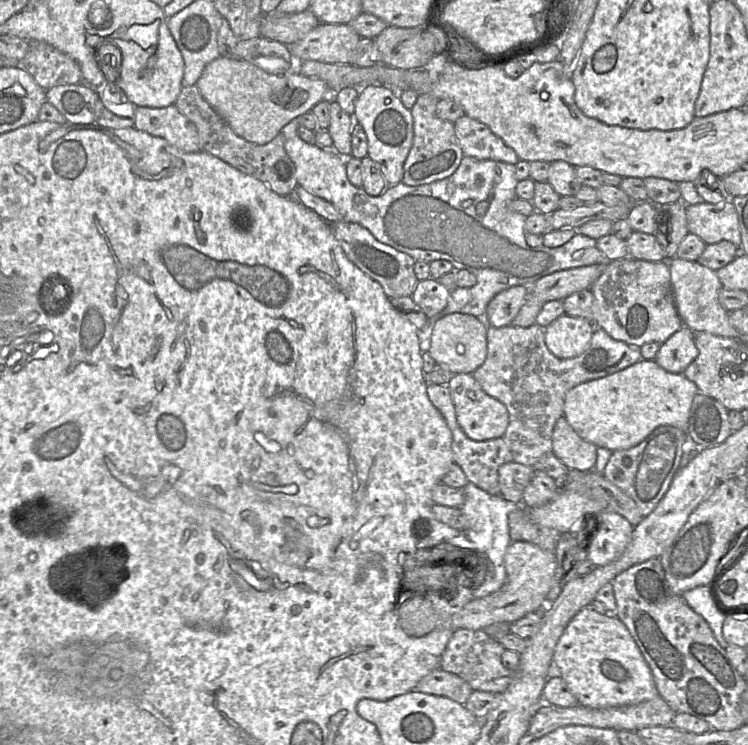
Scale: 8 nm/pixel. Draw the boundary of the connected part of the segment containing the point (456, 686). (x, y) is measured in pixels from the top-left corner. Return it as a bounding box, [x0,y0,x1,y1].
[414,668,473,704]

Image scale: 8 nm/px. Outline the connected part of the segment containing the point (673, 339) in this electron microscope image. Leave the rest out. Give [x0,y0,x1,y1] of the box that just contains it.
[655,326,699,374]

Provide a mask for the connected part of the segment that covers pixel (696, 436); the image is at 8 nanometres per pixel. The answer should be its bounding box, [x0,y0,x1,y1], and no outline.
[686,392,732,449]

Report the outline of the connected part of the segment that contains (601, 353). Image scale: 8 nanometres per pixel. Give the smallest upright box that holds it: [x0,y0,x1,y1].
[473,323,641,467]

